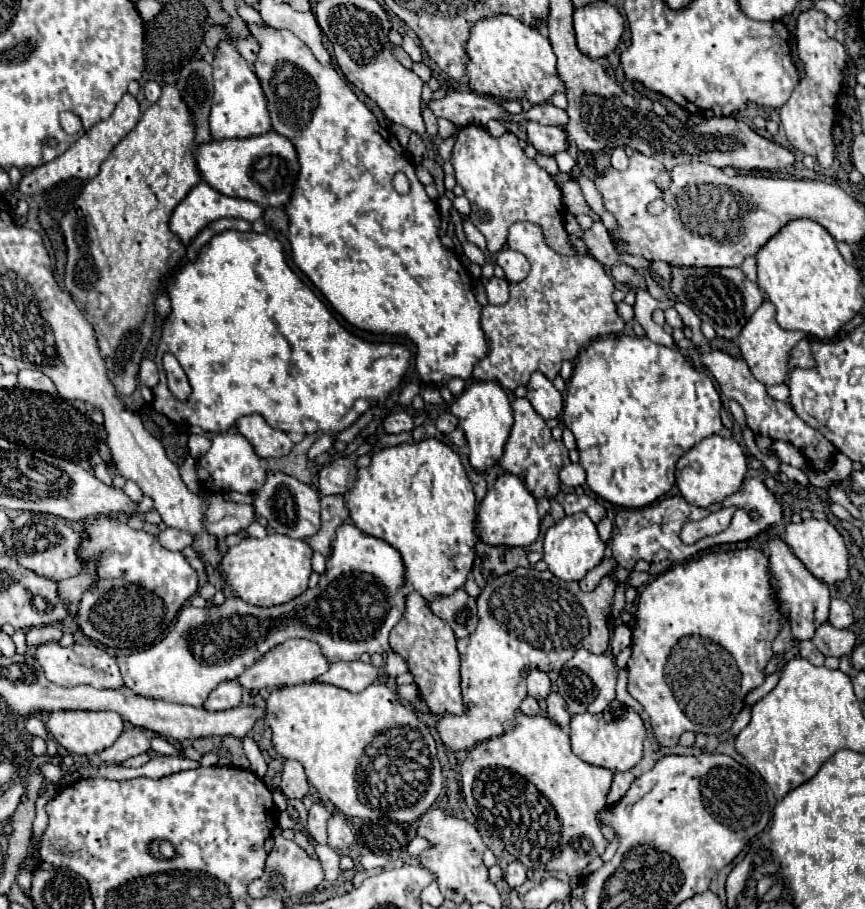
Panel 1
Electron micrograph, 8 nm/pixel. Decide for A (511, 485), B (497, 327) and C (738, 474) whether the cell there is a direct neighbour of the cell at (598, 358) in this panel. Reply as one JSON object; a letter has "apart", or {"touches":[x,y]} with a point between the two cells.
{"A":"apart","B":{"touches":[594,339]},"C":{"touches":[687,450]}}

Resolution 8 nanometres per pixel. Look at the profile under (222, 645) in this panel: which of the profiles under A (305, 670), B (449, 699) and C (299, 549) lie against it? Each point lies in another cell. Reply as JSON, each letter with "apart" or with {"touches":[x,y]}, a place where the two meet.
{"A":{"touches":[286,641]},"B":{"touches":[398,621]},"C":{"touches":[267,607]}}

